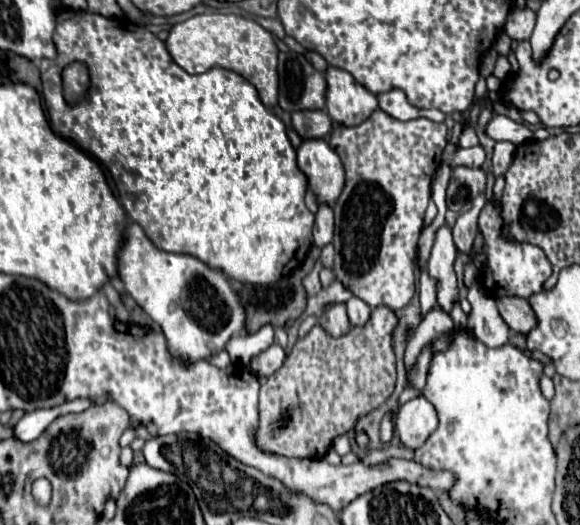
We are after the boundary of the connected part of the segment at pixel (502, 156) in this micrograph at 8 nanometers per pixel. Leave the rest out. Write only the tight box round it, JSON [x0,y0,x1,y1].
[493,142,515,176]

